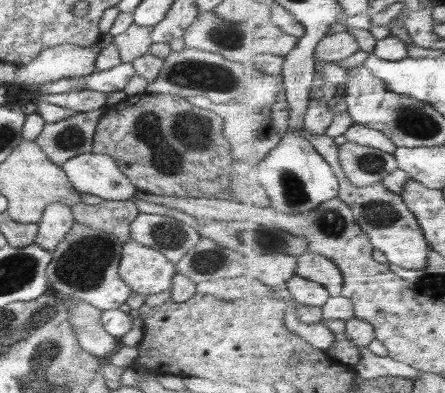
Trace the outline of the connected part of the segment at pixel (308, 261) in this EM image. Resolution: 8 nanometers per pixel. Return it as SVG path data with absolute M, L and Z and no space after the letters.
M314 252L300 257L297 275L307 277L327 286L333 296L341 296L344 290L344 275L335 260Z

